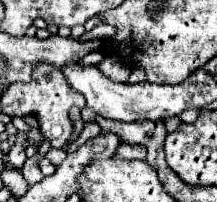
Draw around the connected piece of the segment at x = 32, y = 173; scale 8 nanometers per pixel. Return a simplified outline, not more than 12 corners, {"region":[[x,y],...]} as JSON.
{"region":[[43,142],[39,152],[25,161],[21,173],[29,186],[43,179],[38,163],[51,150]]}

